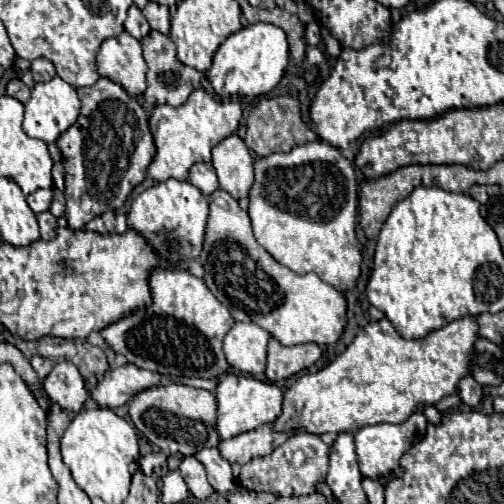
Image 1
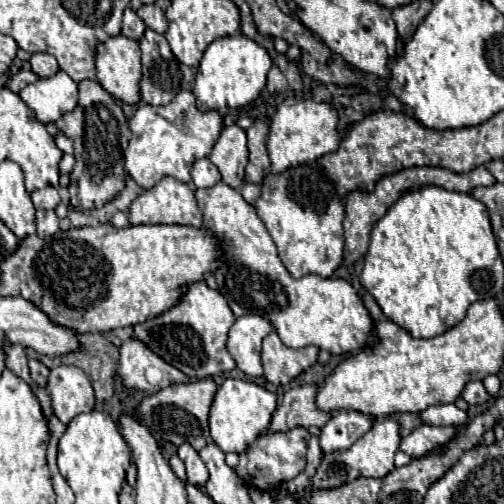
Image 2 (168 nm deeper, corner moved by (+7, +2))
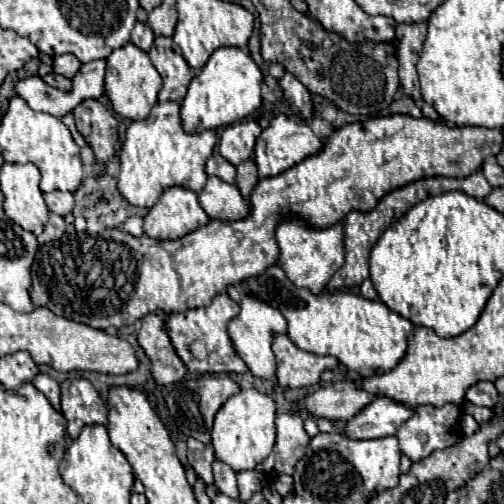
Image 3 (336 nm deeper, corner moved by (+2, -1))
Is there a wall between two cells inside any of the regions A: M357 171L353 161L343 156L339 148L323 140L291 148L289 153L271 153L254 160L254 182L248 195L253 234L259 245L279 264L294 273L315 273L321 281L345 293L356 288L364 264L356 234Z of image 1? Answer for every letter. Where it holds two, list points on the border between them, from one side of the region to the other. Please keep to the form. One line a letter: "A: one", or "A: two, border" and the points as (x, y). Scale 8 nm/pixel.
A: one

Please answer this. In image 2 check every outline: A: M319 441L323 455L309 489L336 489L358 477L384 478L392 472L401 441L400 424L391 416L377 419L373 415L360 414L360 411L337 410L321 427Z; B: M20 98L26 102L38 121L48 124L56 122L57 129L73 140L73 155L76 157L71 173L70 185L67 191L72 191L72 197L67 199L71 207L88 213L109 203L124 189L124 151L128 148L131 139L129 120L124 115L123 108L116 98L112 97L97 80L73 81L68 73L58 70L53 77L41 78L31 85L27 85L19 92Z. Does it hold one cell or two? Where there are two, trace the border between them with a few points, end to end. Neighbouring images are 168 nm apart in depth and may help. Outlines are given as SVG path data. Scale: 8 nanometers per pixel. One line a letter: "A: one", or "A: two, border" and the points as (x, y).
A: two, border (378, 419), (347, 449), (333, 450), (323, 454)
B: two, border (79, 82), (77, 103), (57, 122)

